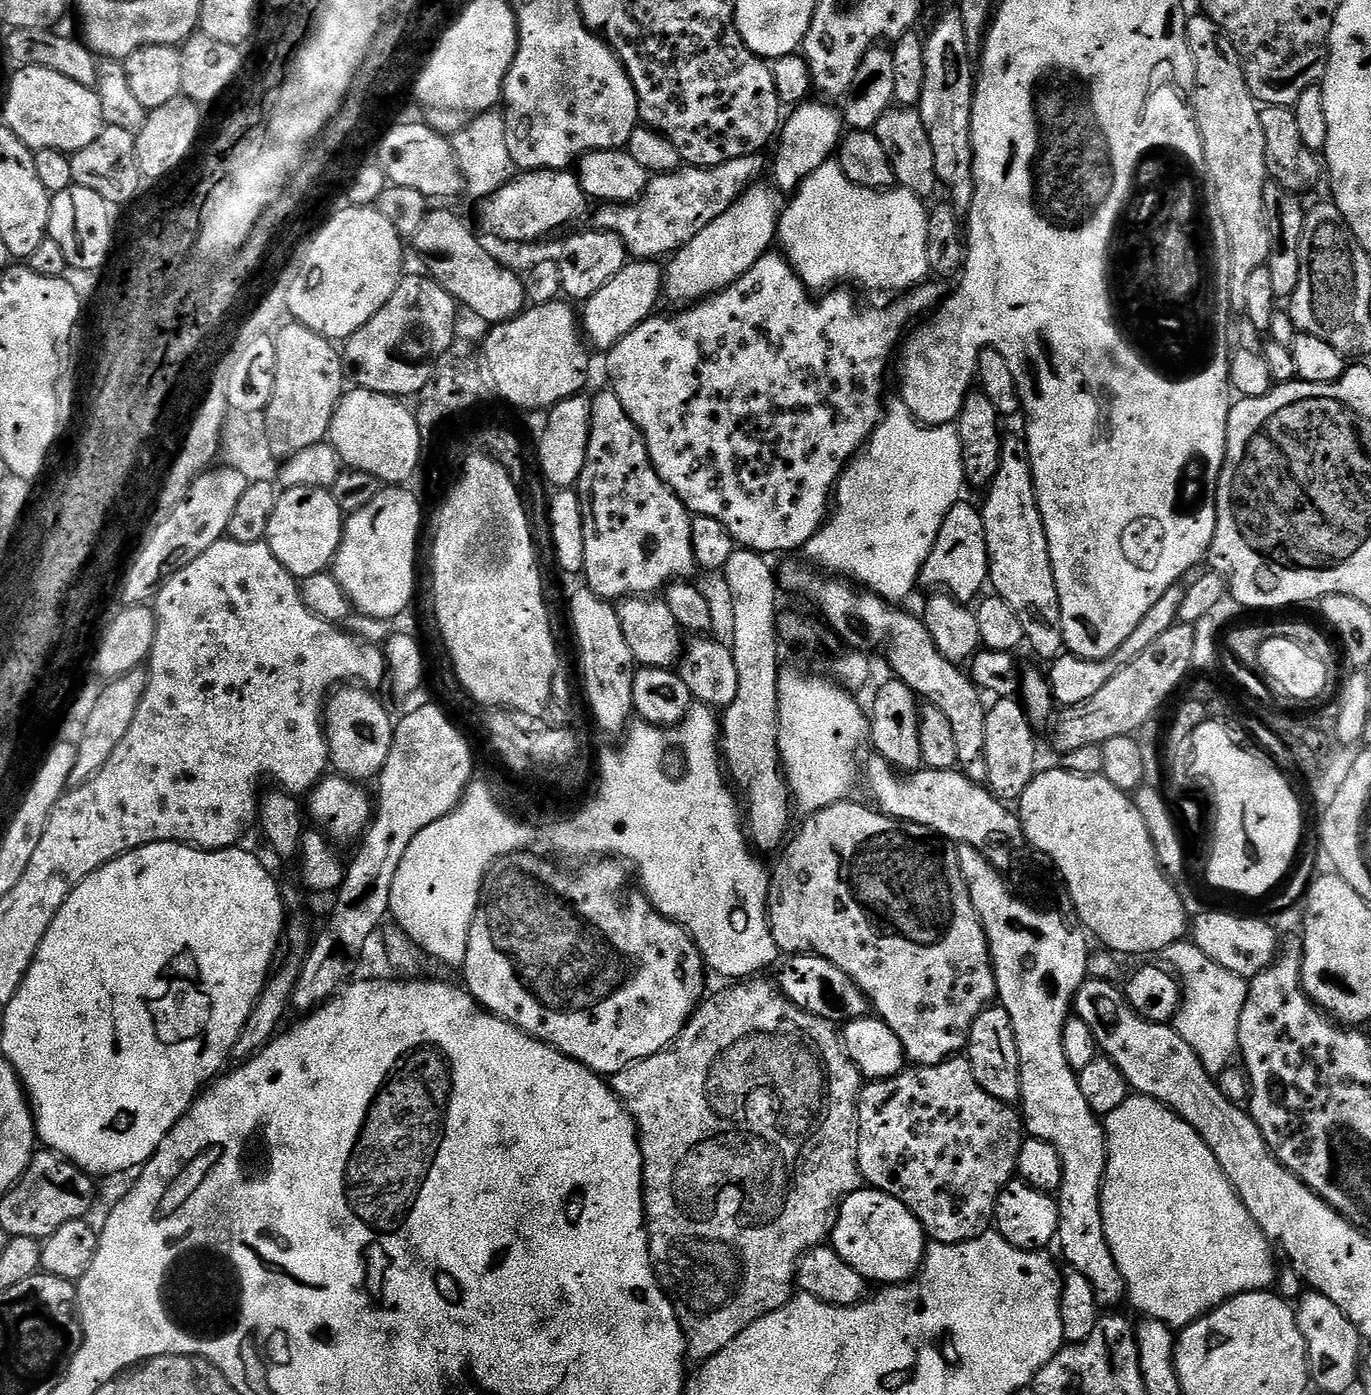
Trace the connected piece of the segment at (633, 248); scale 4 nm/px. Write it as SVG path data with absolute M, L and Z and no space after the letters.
M759 155L743 156L734 158L717 168L694 168L691 166L681 166L675 172L661 172L653 175L648 181L646 190L638 199L631 204L605 204L601 203L596 212L597 229L605 232L618 234L622 238L624 247L628 250L628 255L632 260L655 260L671 257L673 254L685 248L694 238L694 234L702 234L718 214L726 214L726 210L750 187L761 179L760 171L764 164L760 161Z

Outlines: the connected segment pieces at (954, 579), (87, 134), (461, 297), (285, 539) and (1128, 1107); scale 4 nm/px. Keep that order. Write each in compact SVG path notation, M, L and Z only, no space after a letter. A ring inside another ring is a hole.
M957 506L950 510L950 514L946 514L946 522L942 522L942 530L932 547L930 569L934 575L940 576L941 582L945 584L941 585L957 600L972 602L985 591L984 584L986 588L989 579L988 547L984 537L983 515L964 507Z
M19 67L16 72L10 82L3 121L24 145L34 152L56 149L71 154L98 138L106 123L101 97L95 89L81 86L45 67Z
M444 206L440 209L429 211L428 217L418 226L418 234L414 238L414 244L422 255L428 259L427 271L432 279L439 282L455 298L457 305L469 308L480 320L485 320L485 325L504 324L508 320L513 320L519 316L526 307L526 297L524 294L524 281L518 275L515 276L508 268L503 268L486 249L480 245L478 237L472 233L472 228L460 216L455 216L452 212L447 212Z
M285 488L278 498L278 506L274 506L266 542L274 558L278 558L297 581L303 582L314 574L331 569L342 542L345 519L346 514L338 502L334 502L329 489Z
M1132 1094L1126 1102L1122 1102L1122 1106L1118 1106L1118 1110L1103 1117L1102 1123L1108 1137L1108 1169L1104 1172L1104 1187L1100 1190L1102 1226L1106 1230L1106 1242L1114 1254L1114 1262L1118 1262L1118 1270L1122 1270L1127 1299L1133 1300L1144 1311L1145 1317L1161 1320L1173 1330L1182 1330L1186 1325L1193 1324L1199 1316L1214 1311L1238 1294L1262 1292L1273 1287L1272 1283L1276 1280L1276 1260L1272 1257L1273 1245L1260 1228L1260 1224L1246 1210L1239 1194L1226 1178L1224 1171L1220 1169L1220 1164L1210 1146L1206 1146L1204 1139L1181 1116L1176 1115L1165 1104L1159 1104L1154 1098Z

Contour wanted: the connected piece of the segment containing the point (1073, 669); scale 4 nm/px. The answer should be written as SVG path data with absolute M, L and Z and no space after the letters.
M1179 583L1170 590L1166 590L1166 594L1162 594L1162 598L1158 598L1158 602L1154 602L1154 606L1150 606L1150 614L1146 614L1146 618L1142 618L1142 622L1138 622L1138 626L1134 626L1134 634L1130 634L1130 638L1126 638L1126 642L1122 642L1122 646L1118 646L1118 650L1108 659L1083 660L1080 656L1061 654L1051 661L1050 683L1055 703L1060 706L1085 704L1090 698L1094 698L1094 694L1098 694L1098 690L1102 690L1102 686L1106 686L1106 682L1110 682L1110 678L1119 668L1124 668L1130 662L1134 662L1134 658L1138 658L1138 654L1142 654L1142 650L1146 650L1146 646L1158 642L1158 638L1162 638L1162 634L1177 627L1185 589L1185 585Z

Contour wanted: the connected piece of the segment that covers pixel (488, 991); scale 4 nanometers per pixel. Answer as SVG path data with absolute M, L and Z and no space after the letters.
M516 853L503 859L495 867L497 888L492 892L492 901L481 903L476 910L476 916L470 926L470 938L466 958L462 965L464 971L463 983L466 990L479 1002L485 1012L502 1018L521 1028L526 1035L556 1048L562 1054L574 1058L591 1072L599 1076L611 1078L617 1076L624 1068L629 1068L634 1062L650 1058L654 1054L663 1052L680 1036L681 1030L688 1025L693 1012L700 1007L705 999L704 972L706 965L700 954L700 947L692 941L692 935L672 920L667 920L658 909L649 902L648 897L634 883L629 869L619 859L600 858L595 862L588 862L577 876L550 872L546 864L536 864L531 853Z

